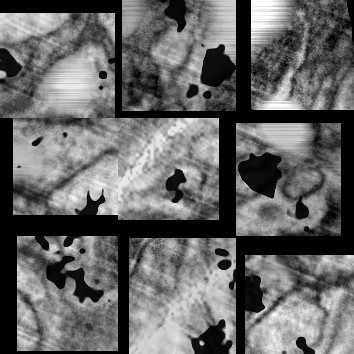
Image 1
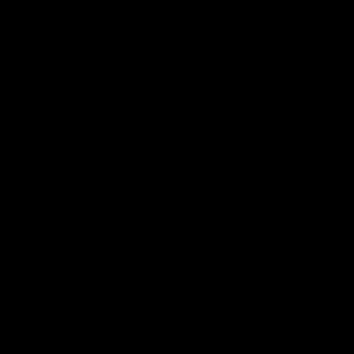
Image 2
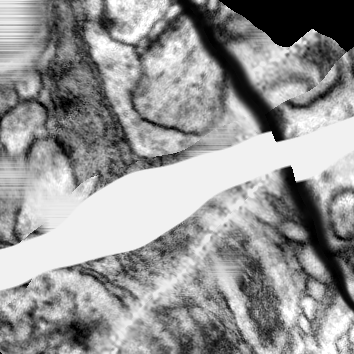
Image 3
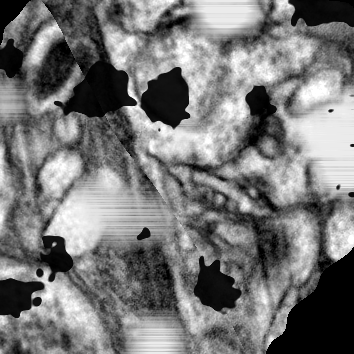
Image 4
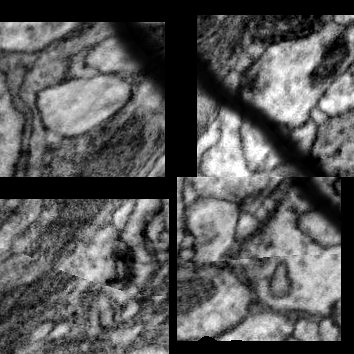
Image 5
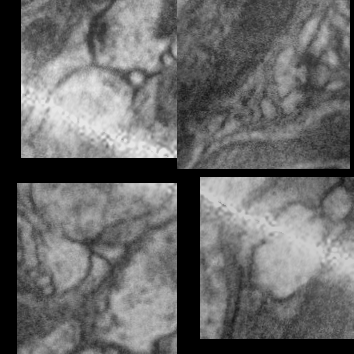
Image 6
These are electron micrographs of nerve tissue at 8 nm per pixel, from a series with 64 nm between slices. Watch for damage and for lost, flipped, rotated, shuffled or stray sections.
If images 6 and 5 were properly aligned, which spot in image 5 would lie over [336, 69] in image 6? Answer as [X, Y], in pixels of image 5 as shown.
[144, 263]

